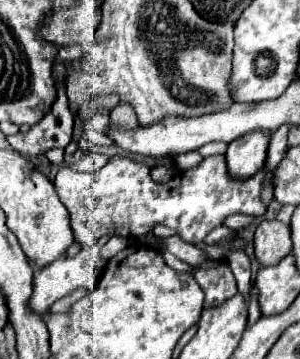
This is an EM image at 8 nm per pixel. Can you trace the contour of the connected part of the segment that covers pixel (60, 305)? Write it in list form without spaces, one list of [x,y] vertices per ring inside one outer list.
[[[73,292],[71,296],[65,296],[63,300],[57,300],[53,306],[51,306],[51,314],[59,314],[59,312],[67,312],[69,306],[79,298],[79,292]]]

